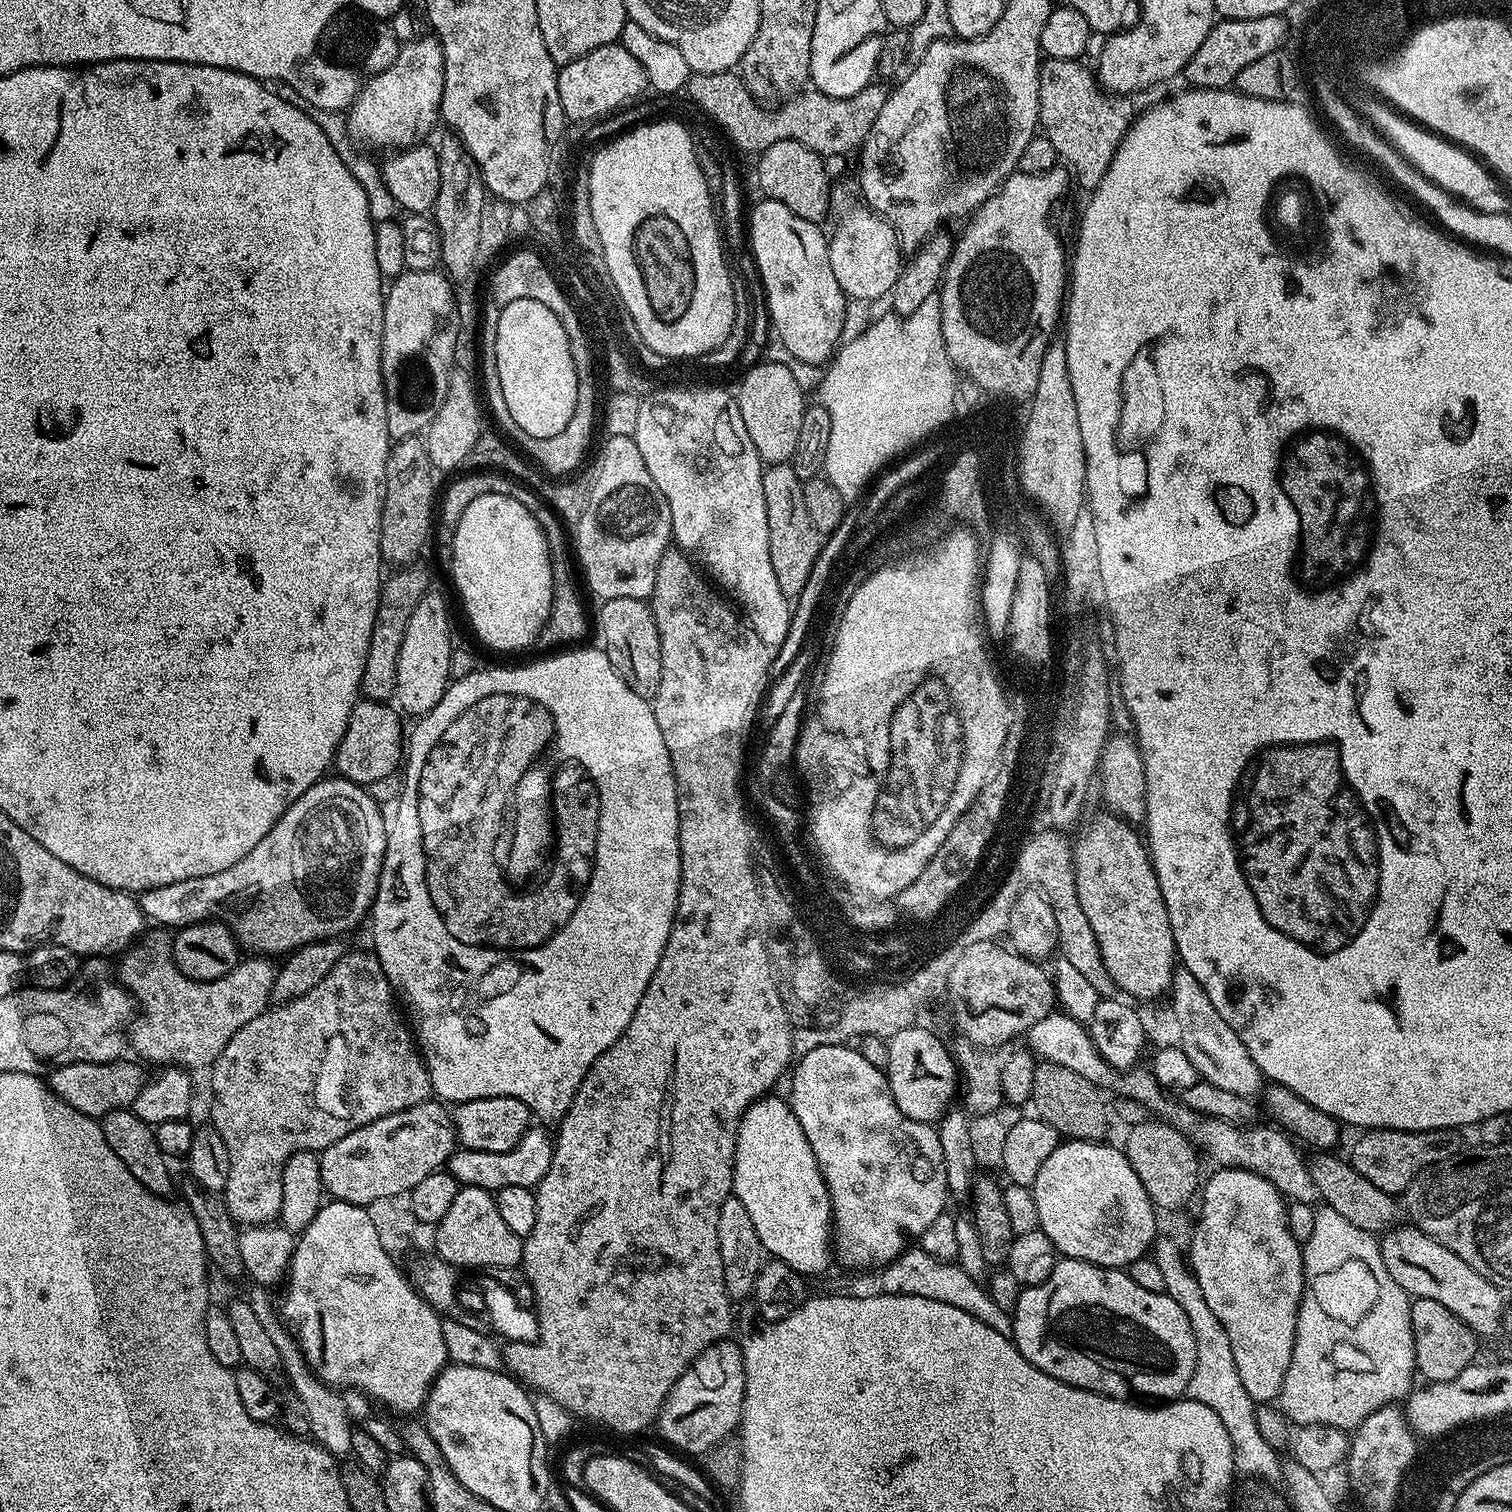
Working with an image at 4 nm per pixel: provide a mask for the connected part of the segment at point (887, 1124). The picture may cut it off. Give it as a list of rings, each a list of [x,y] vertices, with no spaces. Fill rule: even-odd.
[[[835,1044],[834,1046],[818,1046],[818,1050],[810,1050],[805,1056],[799,1057],[795,1061],[794,1067],[790,1072],[790,1080],[792,1076],[792,1096],[790,1095],[790,1103],[792,1106],[792,1112],[798,1118],[798,1122],[802,1126],[802,1134],[806,1134],[806,1142],[810,1142],[810,1150],[814,1150],[814,1158],[818,1158],[818,1166],[820,1167],[820,1173],[822,1178],[826,1182],[828,1187],[828,1193],[830,1194],[830,1202],[832,1203],[832,1219],[834,1221],[834,1256],[844,1268],[873,1268],[873,1270],[879,1270],[884,1267],[885,1264],[889,1264],[891,1260],[896,1260],[901,1254],[915,1241],[921,1237],[923,1232],[928,1226],[940,1214],[946,1211],[950,1204],[950,1197],[948,1195],[948,1183],[946,1182],[946,1162],[942,1162],[942,1142],[938,1142],[938,1134],[935,1127],[931,1124],[923,1124],[918,1122],[914,1118],[910,1118],[906,1114],[902,1114],[902,1110],[898,1110],[898,1102],[894,1102],[894,1094],[890,1090],[888,1085],[888,1078],[885,1069],[874,1066],[871,1062],[866,1062],[866,1058],[862,1058],[859,1047],[849,1046],[848,1044]]]

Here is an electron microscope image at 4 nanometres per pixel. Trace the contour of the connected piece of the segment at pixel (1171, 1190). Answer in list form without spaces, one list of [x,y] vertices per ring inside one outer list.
[[[1149,1120],[1131,1126],[1126,1133],[1126,1142],[1122,1144],[1124,1156],[1130,1162],[1134,1174],[1138,1174],[1138,1182],[1142,1182],[1146,1194],[1157,1209],[1165,1208],[1172,1212],[1175,1208],[1182,1207],[1192,1195],[1192,1199],[1197,1195],[1202,1180],[1201,1157],[1188,1137],[1160,1120]]]

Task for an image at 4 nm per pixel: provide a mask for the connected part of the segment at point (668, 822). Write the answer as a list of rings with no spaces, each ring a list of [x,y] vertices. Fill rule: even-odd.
[[[584,646],[561,651],[559,653],[561,656],[557,660],[536,660],[533,662],[532,668],[481,667],[474,674],[466,674],[466,678],[452,680],[442,694],[438,706],[434,706],[434,710],[430,710],[425,716],[421,716],[415,721],[416,729],[413,732],[411,729],[410,739],[406,744],[406,763],[402,768],[404,789],[400,792],[400,805],[396,808],[396,817],[393,820],[391,817],[390,820],[388,849],[384,855],[376,900],[372,903],[370,913],[373,944],[371,947],[379,958],[382,970],[392,984],[393,993],[398,997],[403,1011],[412,1012],[410,1024],[414,1029],[414,1040],[418,1045],[420,1055],[424,1057],[424,1065],[432,1083],[433,1093],[441,1101],[455,1106],[474,1098],[488,1098],[488,1076],[504,1076],[504,1096],[513,1096],[526,1102],[533,1117],[540,1122],[548,1122],[544,1120],[558,1122],[567,1114],[574,1102],[574,1094],[578,1094],[578,1086],[582,1086],[582,1078],[586,1078],[592,1063],[603,1052],[610,1050],[610,1046],[614,1046],[614,1042],[618,1042],[618,1038],[622,1038],[626,1026],[630,1026],[630,1018],[634,1018],[634,1010],[638,1010],[638,1002],[642,1002],[642,994],[646,994],[646,986],[650,986],[650,978],[654,978],[654,970],[658,970],[662,950],[670,938],[672,923],[676,921],[676,907],[680,893],[678,790],[674,778],[674,766],[670,762],[670,750],[666,750],[662,730],[658,730],[658,722],[652,713],[651,703],[645,697],[634,694],[634,690],[630,690],[630,686],[626,686],[626,682],[621,680],[614,670],[614,666],[610,666],[610,658],[604,657],[603,651],[599,647],[580,647]]]

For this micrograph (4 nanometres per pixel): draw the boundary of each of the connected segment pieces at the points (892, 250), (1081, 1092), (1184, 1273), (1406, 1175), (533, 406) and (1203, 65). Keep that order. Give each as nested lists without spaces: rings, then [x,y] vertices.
[[[859,207],[841,220],[829,239],[830,266],[839,288],[851,301],[885,299],[891,293],[904,262],[900,258],[902,242],[899,233],[887,220],[867,207]]]
[[[1047,1062],[1037,1063],[1030,1104],[1031,1107],[1036,1107],[1035,1115],[1050,1126],[1054,1126],[1054,1130],[1060,1137],[1070,1140],[1094,1140],[1097,1142],[1103,1141],[1107,1137],[1104,1135],[1108,1132],[1110,1112],[1109,1109],[1108,1112],[1104,1109],[1104,1100],[1100,1096],[1103,1096],[1101,1089],[1090,1082],[1086,1082],[1086,1078],[1082,1078],[1082,1074],[1074,1074],[1074,1070],[1066,1070],[1066,1066],[1058,1066]]]
[[[1164,1234],[1157,1235],[1153,1240],[1150,1255],[1161,1268],[1161,1273],[1165,1275],[1164,1291],[1185,1311],[1186,1318],[1189,1319],[1190,1330],[1194,1333],[1195,1370],[1187,1384],[1185,1397],[1192,1401],[1202,1402],[1222,1418],[1222,1424],[1230,1435],[1235,1468],[1241,1475],[1244,1473],[1248,1476],[1262,1478],[1270,1483],[1267,1484],[1270,1486],[1274,1486],[1272,1485],[1274,1483],[1276,1485],[1281,1483],[1283,1481],[1281,1457],[1278,1458],[1277,1449],[1268,1444],[1260,1433],[1256,1416],[1257,1405],[1255,1400],[1250,1398],[1243,1389],[1242,1380],[1234,1363],[1230,1338],[1226,1335],[1226,1328],[1222,1326],[1222,1322],[1219,1322],[1214,1312],[1210,1310],[1210,1306],[1207,1305],[1197,1279],[1194,1278],[1192,1269],[1187,1265],[1181,1243],[1179,1246],[1172,1237],[1164,1236]]]
[[[1373,1128],[1365,1131],[1352,1144],[1350,1163],[1366,1182],[1374,1182],[1378,1190],[1393,1194],[1402,1194],[1406,1186],[1423,1170],[1434,1162],[1442,1162],[1455,1152],[1461,1151],[1461,1133],[1455,1128],[1426,1130],[1425,1132],[1407,1132],[1389,1128]]]
[[[518,298],[501,307],[494,345],[498,382],[502,382],[502,396],[514,422],[532,438],[551,438],[561,433],[574,414],[576,392],[582,382],[576,377],[578,363],[571,357],[573,347],[554,310],[542,306],[542,302]]]
[[[1283,15],[1245,20],[1217,19],[1210,34],[1206,34],[1206,42],[1202,42],[1202,46],[1194,50],[1194,58],[1186,62],[1183,79],[1188,79],[1187,83],[1193,88],[1226,88],[1235,85],[1236,75],[1246,70],[1250,62],[1258,62],[1258,58],[1279,52],[1285,47],[1288,28],[1284,25],[1284,19]]]

